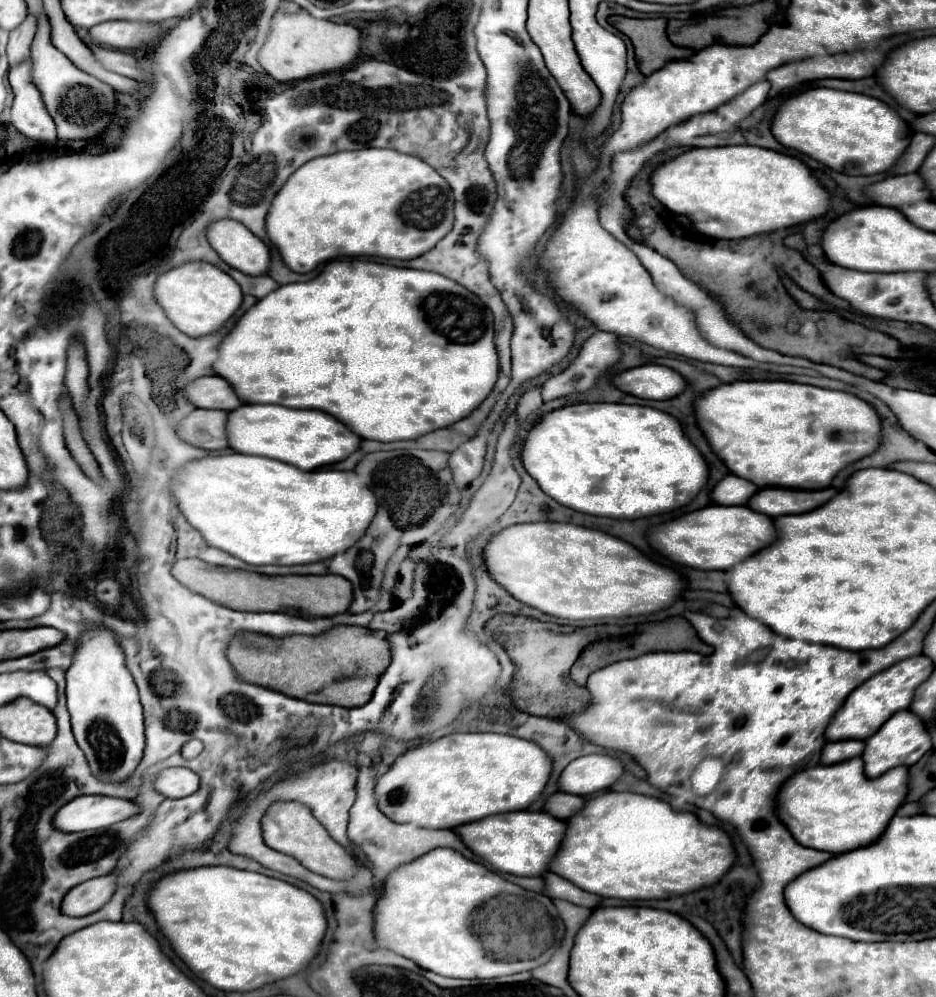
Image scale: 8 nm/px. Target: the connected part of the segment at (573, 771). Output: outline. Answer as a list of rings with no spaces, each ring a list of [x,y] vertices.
[[[585,755],[571,761],[561,777],[559,787],[565,793],[573,795],[591,795],[607,791],[615,781],[621,779],[625,767],[619,759],[609,755]]]

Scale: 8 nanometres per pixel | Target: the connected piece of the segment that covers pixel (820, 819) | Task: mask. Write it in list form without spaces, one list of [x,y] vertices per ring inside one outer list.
[[[859,757],[835,767],[815,765],[799,771],[779,791],[779,817],[791,829],[791,835],[805,847],[845,853],[875,843],[895,817],[909,793],[909,771],[907,767],[895,767],[879,779],[867,779]]]

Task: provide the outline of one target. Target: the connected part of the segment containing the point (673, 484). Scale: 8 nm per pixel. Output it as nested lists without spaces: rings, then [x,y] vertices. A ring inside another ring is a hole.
[[[579,403],[547,413],[525,439],[523,465],[557,503],[609,519],[671,513],[691,503],[709,477],[703,455],[675,417],[619,403]]]

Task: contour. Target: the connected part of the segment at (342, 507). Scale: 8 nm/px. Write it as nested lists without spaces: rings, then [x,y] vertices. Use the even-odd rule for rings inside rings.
[[[231,453],[231,455],[219,455],[219,457],[205,457],[199,461],[191,461],[183,467],[183,471],[179,471],[177,479],[175,479],[175,487],[173,487],[173,495],[179,503],[181,513],[185,515],[185,519],[197,529],[201,531],[203,539],[207,543],[211,543],[213,547],[219,547],[231,555],[235,555],[237,559],[249,563],[249,565],[309,565],[309,563],[319,563],[325,559],[331,559],[343,551],[347,551],[349,547],[353,547],[367,531],[367,527],[371,525],[373,517],[377,515],[377,497],[375,493],[359,479],[359,475],[355,471],[335,471],[335,469],[317,469],[317,471],[301,471],[297,467],[291,467],[287,463],[281,461],[273,461],[267,457],[249,457],[249,455],[241,455],[241,453]]]

